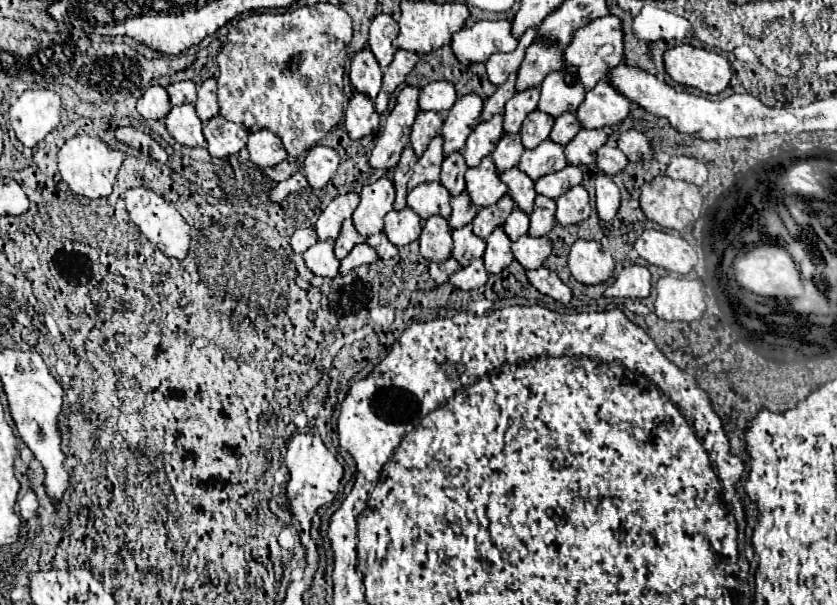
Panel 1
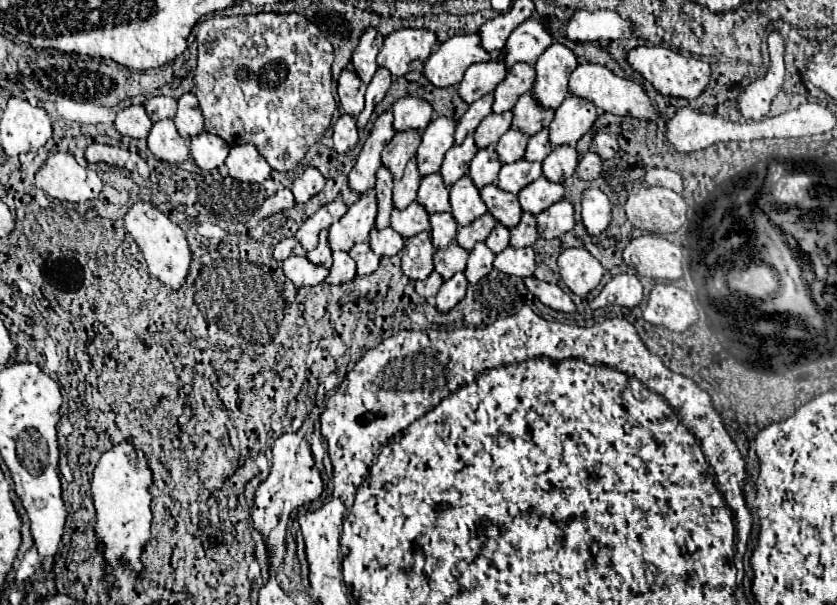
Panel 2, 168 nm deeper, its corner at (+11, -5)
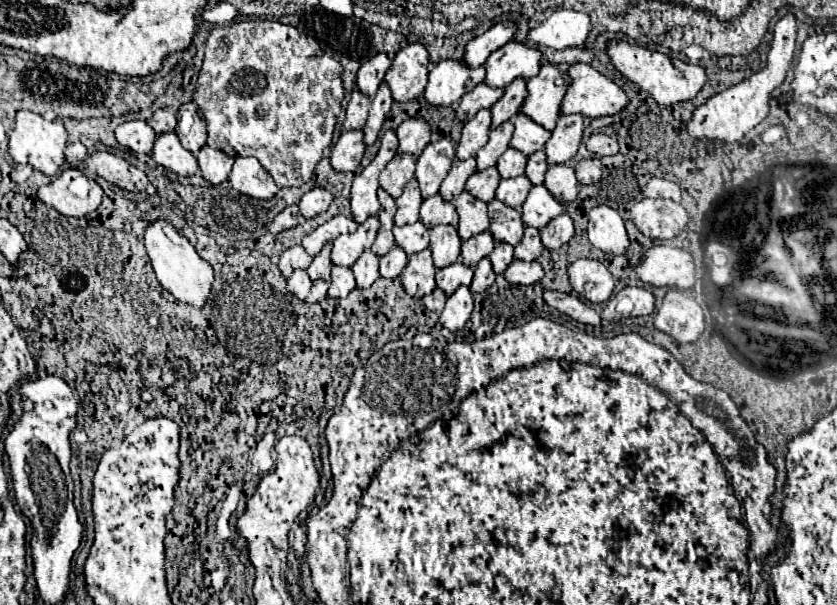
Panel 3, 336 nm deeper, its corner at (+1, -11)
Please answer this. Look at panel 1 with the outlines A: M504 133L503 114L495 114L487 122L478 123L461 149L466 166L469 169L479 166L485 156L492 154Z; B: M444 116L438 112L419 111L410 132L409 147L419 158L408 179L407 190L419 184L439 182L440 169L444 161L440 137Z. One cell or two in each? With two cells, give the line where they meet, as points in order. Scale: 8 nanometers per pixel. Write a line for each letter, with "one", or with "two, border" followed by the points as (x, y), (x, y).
A: one
B: two, border (439, 135), (426, 146), (419, 159)

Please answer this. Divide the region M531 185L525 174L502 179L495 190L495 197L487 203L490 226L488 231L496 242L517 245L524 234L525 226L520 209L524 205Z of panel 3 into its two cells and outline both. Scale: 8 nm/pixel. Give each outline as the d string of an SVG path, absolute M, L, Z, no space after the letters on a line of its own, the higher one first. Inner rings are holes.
M525 174L520 177L502 179L495 190L494 199L505 203L508 207L520 210L532 187L534 185L531 185Z
M492 199L487 205L490 219L488 231L491 232L494 241L517 245L525 229L520 210L508 207L497 199Z

